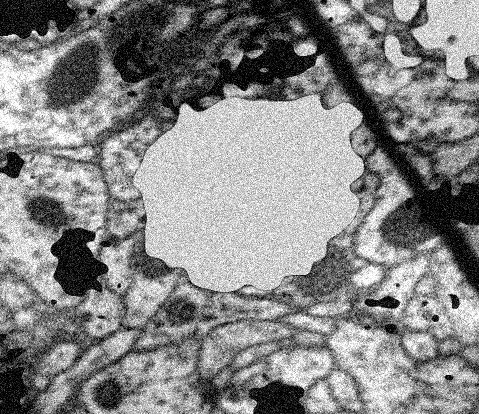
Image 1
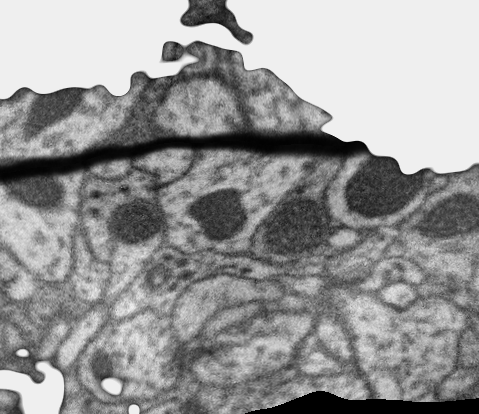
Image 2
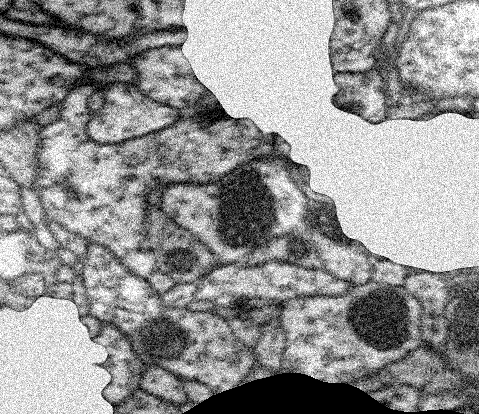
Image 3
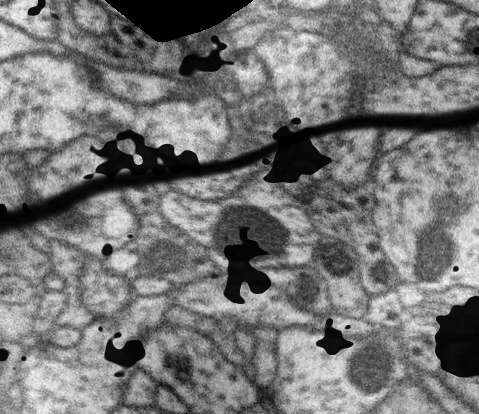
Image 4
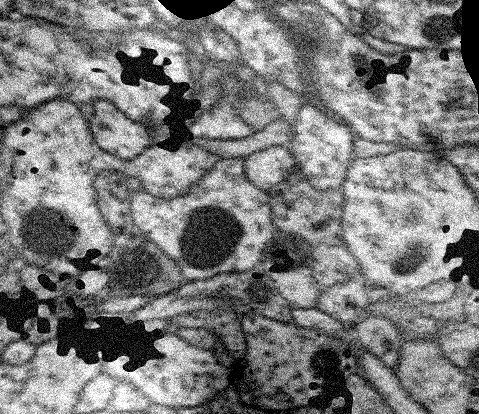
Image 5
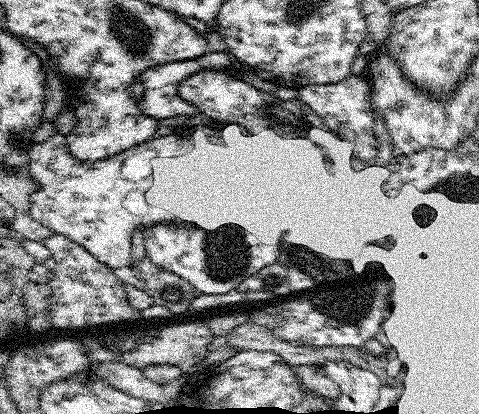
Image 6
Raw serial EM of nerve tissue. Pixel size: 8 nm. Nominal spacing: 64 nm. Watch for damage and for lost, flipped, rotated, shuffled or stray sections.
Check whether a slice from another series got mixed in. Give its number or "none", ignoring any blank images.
none

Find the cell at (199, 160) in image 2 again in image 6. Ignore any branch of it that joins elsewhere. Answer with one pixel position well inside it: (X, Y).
(217, 264)

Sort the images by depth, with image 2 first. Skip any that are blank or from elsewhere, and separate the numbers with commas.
2, 1, 5, 4, 3, 6

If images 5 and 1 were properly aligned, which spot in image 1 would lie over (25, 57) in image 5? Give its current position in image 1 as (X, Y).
(406, 97)

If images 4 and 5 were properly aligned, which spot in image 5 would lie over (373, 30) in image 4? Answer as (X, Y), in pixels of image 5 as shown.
(333, 12)

